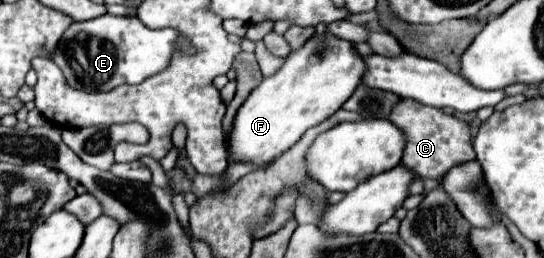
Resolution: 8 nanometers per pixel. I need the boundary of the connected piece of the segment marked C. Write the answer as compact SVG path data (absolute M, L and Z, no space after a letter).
M401 100L397 108L393 108L393 116L389 120L403 132L405 150L401 164L409 170L417 172L421 178L443 178L453 166L475 160L475 152L471 146L471 126L451 114L445 114L439 108L417 104L417 100Z

